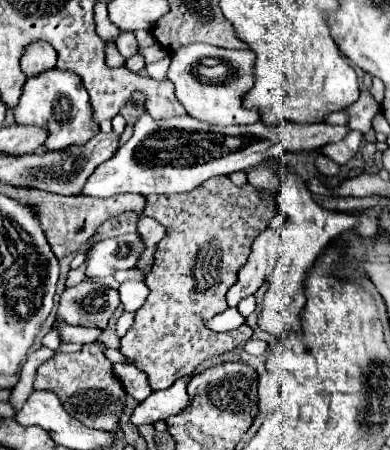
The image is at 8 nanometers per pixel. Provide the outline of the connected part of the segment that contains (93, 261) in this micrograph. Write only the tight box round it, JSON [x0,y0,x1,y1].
[86,234,144,280]

